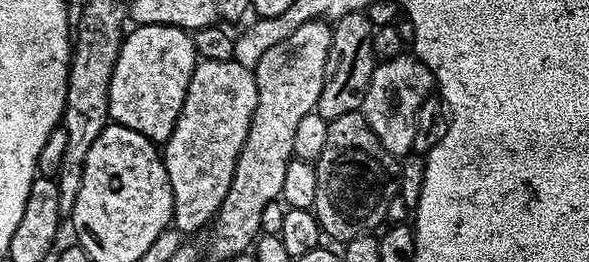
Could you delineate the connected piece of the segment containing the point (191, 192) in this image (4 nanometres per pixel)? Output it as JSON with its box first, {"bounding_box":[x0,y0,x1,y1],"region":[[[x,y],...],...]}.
{"bounding_box":[161,59,258,234],"region":[[[199,59],[194,67],[180,118],[176,118],[176,126],[161,153],[172,186],[172,224],[179,232],[189,234],[202,227],[205,229],[218,215],[224,194],[228,194],[228,186],[232,186],[232,174],[236,170],[244,138],[248,138],[257,97],[258,87],[253,71],[233,59],[228,62]]]}

